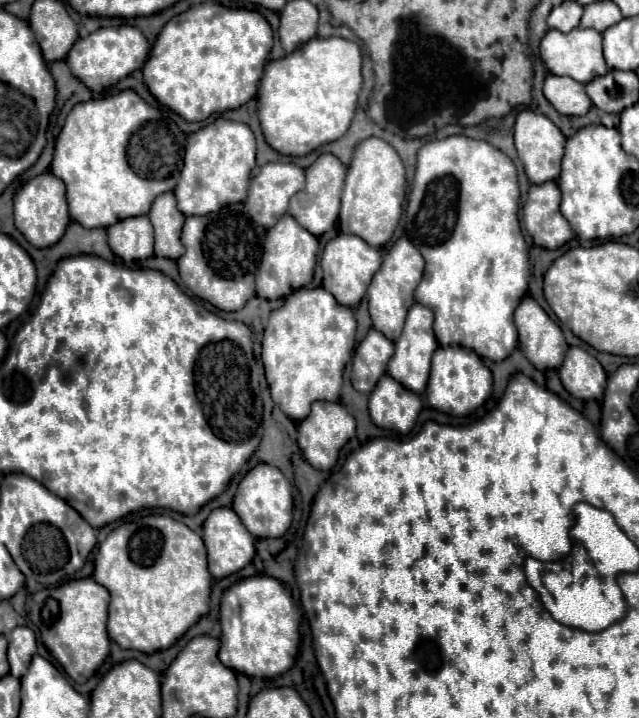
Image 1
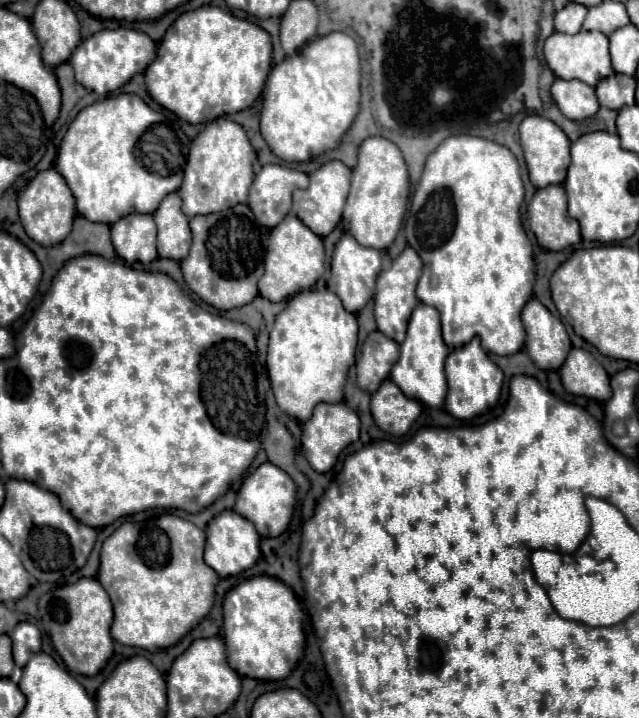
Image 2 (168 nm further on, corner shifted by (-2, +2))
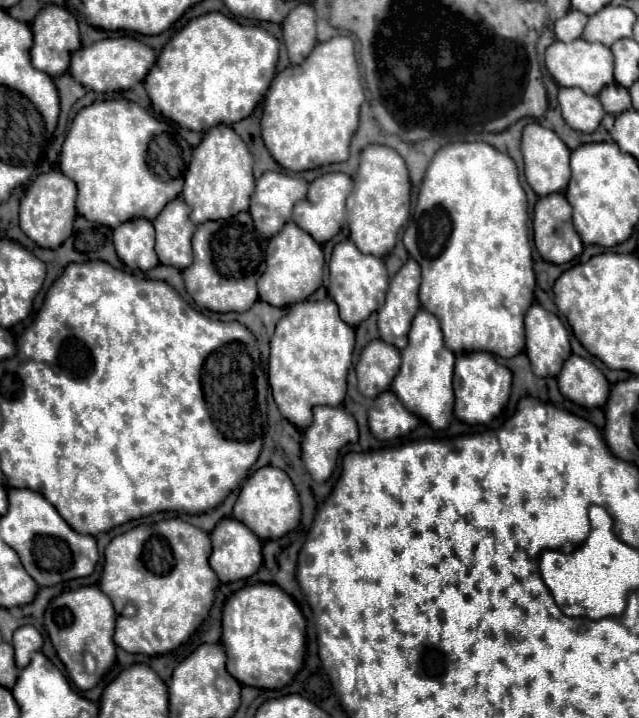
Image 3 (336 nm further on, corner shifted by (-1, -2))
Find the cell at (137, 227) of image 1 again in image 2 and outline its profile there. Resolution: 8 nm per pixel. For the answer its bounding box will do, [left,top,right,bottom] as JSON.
[112,214,156,264]

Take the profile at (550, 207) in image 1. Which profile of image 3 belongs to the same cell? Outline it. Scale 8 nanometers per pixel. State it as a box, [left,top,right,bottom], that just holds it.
[533,194,583,264]

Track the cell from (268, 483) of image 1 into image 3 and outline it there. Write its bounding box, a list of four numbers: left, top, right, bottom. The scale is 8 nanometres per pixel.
[233,466,301,540]

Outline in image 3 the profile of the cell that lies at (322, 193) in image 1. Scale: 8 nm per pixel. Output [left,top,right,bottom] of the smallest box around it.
[293,172,353,244]

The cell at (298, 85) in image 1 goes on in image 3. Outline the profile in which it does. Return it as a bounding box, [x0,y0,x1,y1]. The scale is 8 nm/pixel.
[263,36,363,172]

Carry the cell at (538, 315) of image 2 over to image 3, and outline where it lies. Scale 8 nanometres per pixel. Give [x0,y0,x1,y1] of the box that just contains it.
[525,302,571,376]

